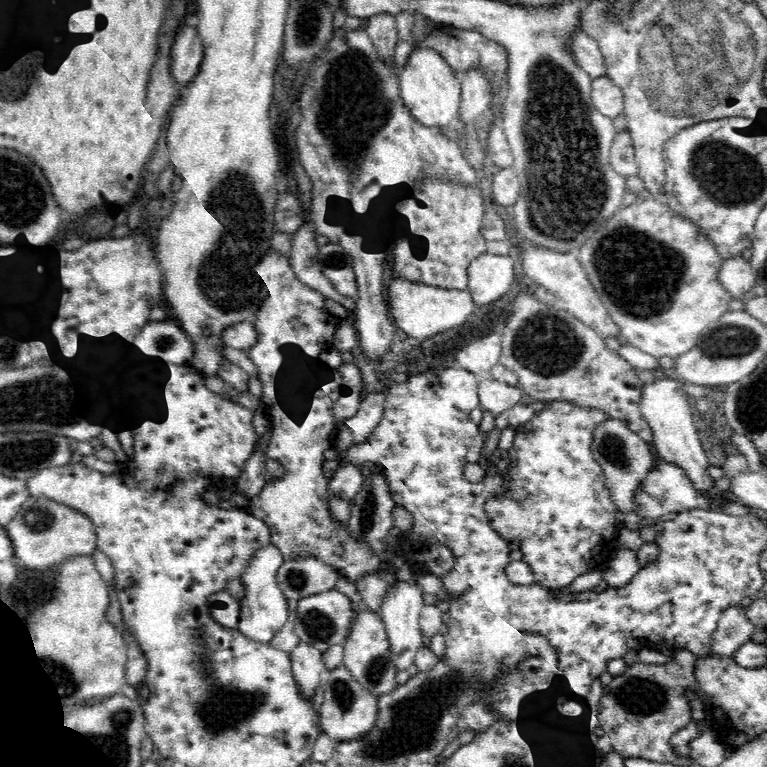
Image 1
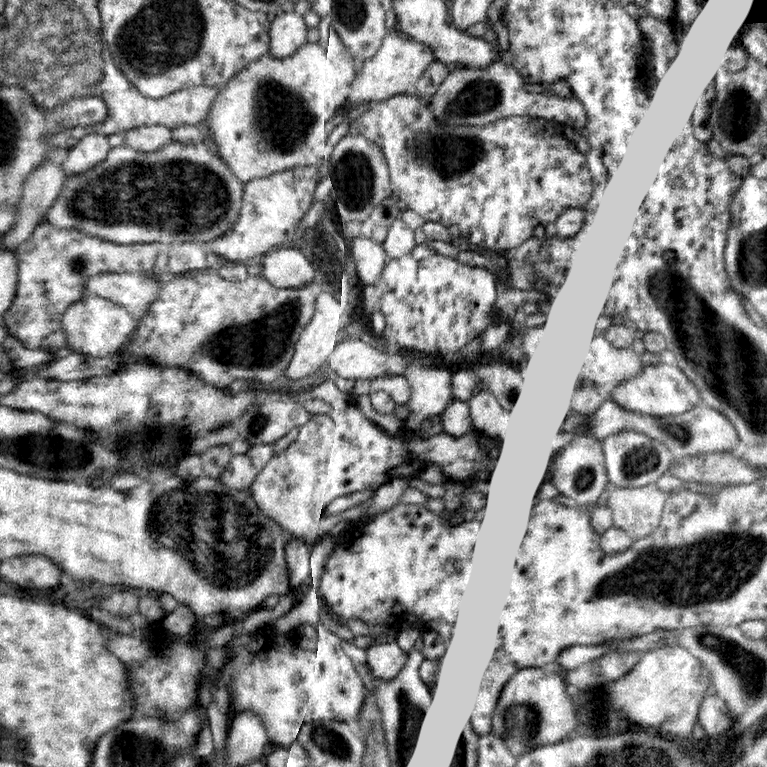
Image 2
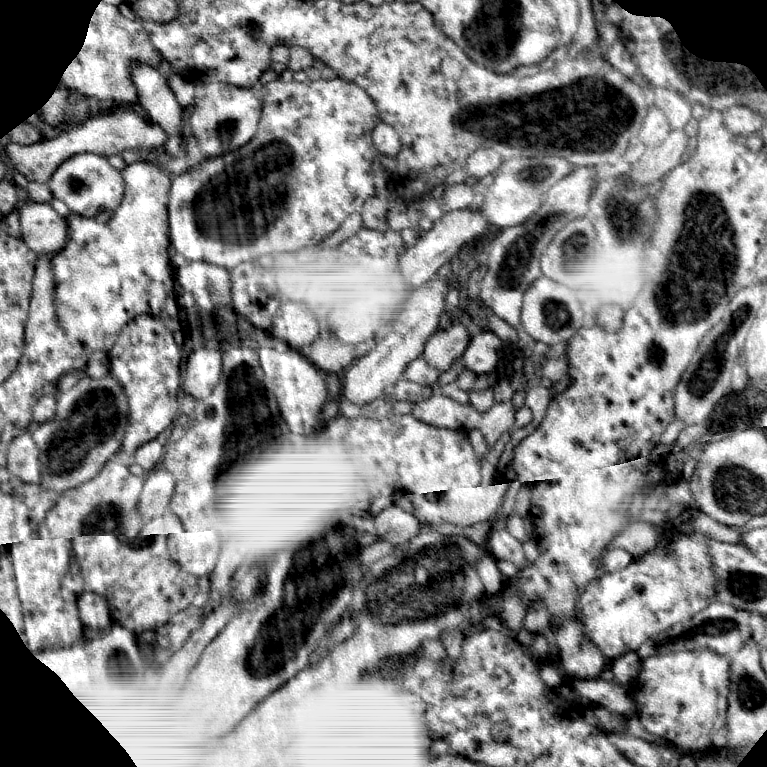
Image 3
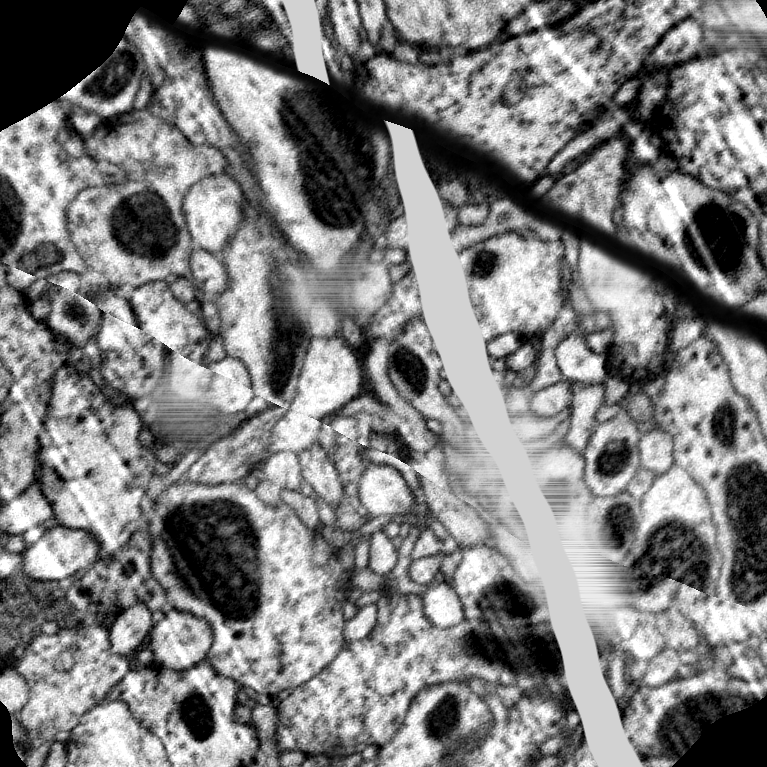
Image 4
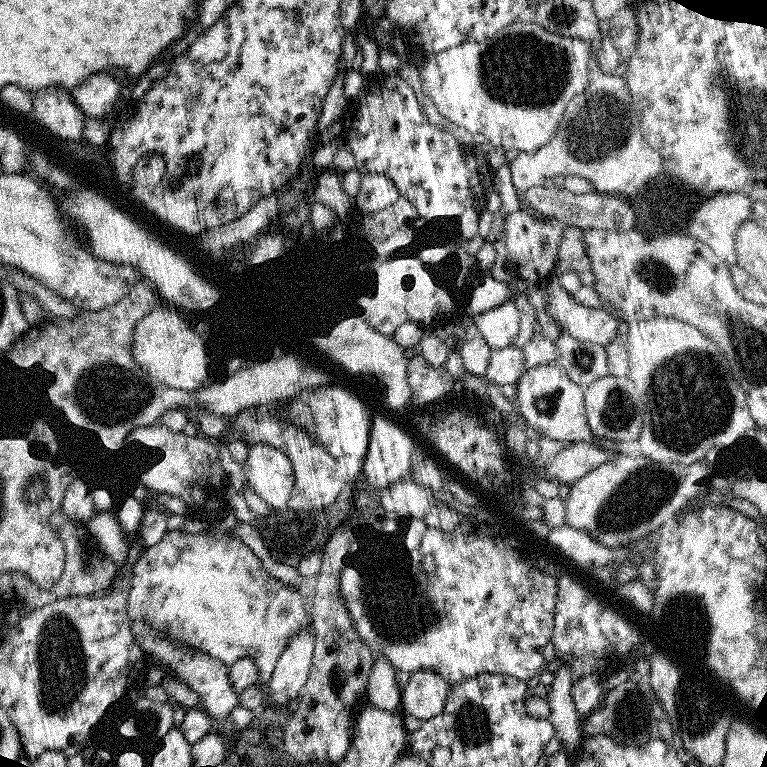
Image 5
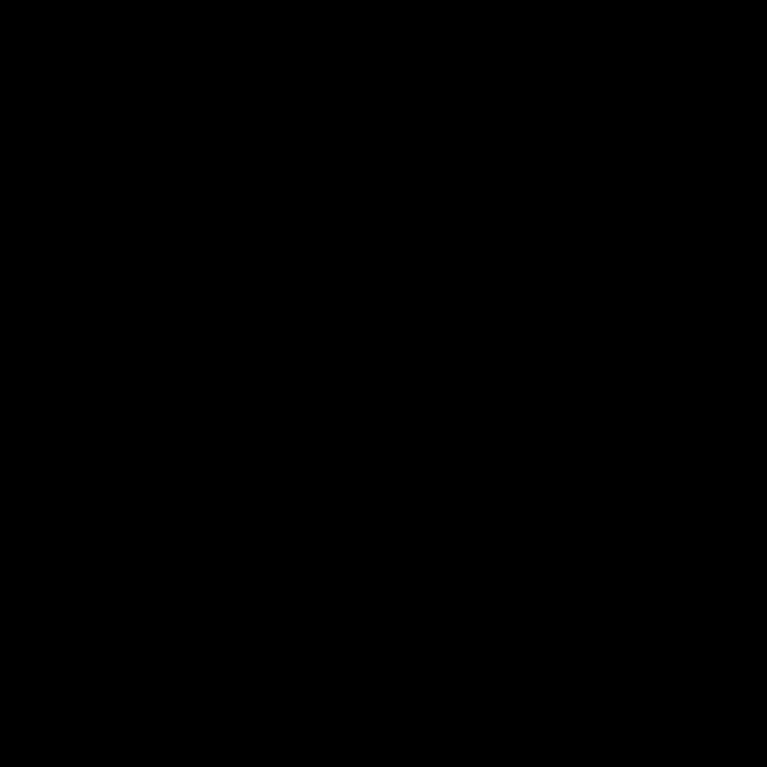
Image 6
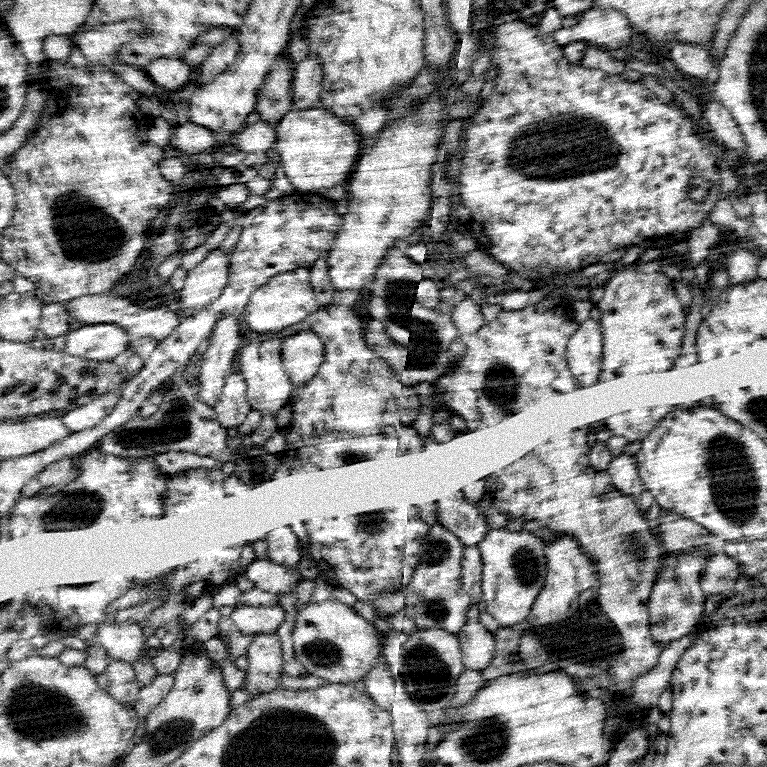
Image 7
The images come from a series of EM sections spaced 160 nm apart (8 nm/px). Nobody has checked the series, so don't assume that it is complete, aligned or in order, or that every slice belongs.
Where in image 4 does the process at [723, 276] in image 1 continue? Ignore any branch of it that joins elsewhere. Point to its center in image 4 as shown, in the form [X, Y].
[30, 509]

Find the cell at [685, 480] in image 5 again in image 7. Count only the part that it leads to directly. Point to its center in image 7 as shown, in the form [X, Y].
[330, 642]

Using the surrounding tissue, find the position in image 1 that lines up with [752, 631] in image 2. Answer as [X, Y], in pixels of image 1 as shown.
[148, 747]

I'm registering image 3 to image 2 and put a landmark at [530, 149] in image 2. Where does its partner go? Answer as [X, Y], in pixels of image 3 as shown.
[304, 125]

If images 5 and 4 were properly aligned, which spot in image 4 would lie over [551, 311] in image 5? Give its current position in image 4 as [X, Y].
[618, 410]

